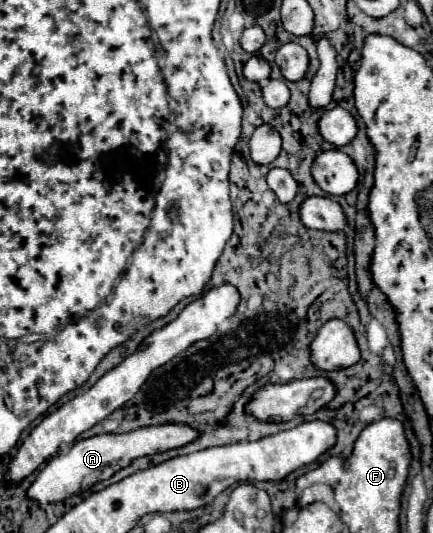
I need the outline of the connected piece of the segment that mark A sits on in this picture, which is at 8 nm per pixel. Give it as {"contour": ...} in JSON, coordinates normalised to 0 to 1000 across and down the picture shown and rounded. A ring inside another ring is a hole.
{"contour":[[[393,794],[393,797],[370,797],[370,801],[328,801],[300,812],[282,812],[282,816],[222,816],[208,824],[185,824],[152,850],[134,850],[106,869],[106,876],[88,887],[79,906],[65,914],[60,929],[92,944],[125,944],[166,929],[185,929],[199,917],[208,917],[217,906],[240,902],[259,895],[268,884],[286,880],[305,861],[420,839],[448,827],[453,816],[457,812],[434,797]]]}

